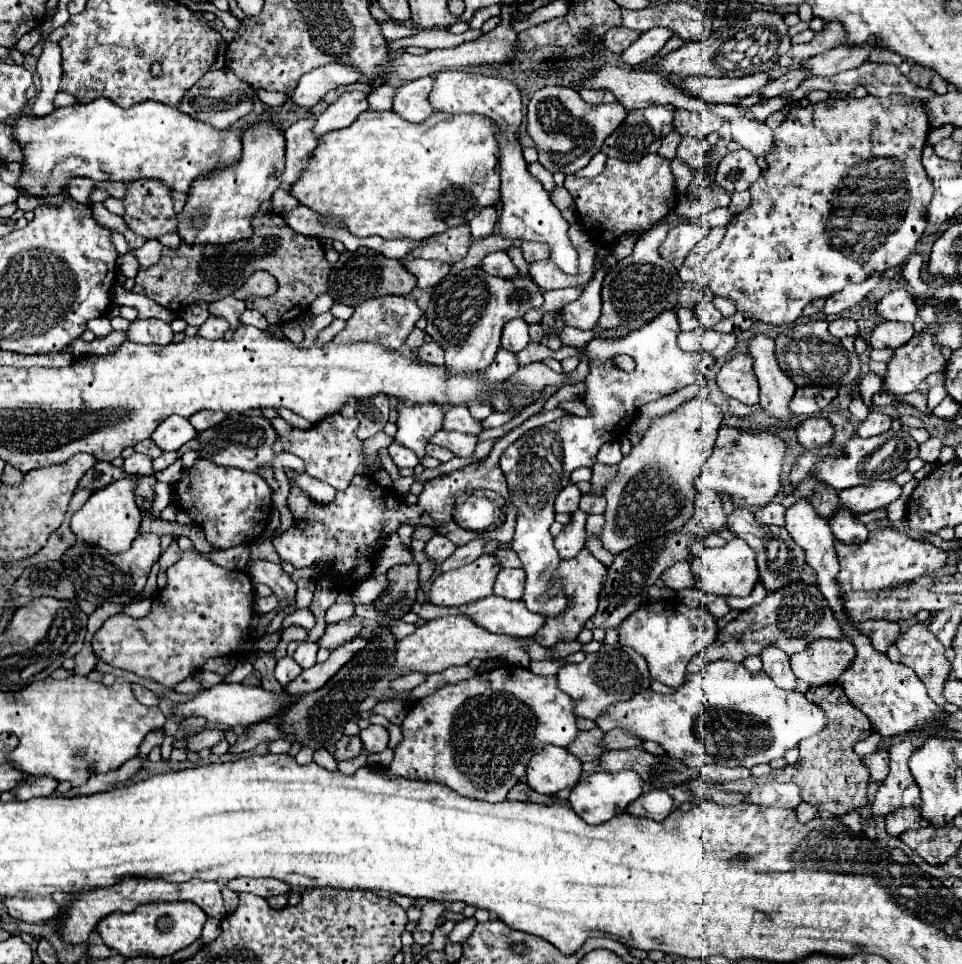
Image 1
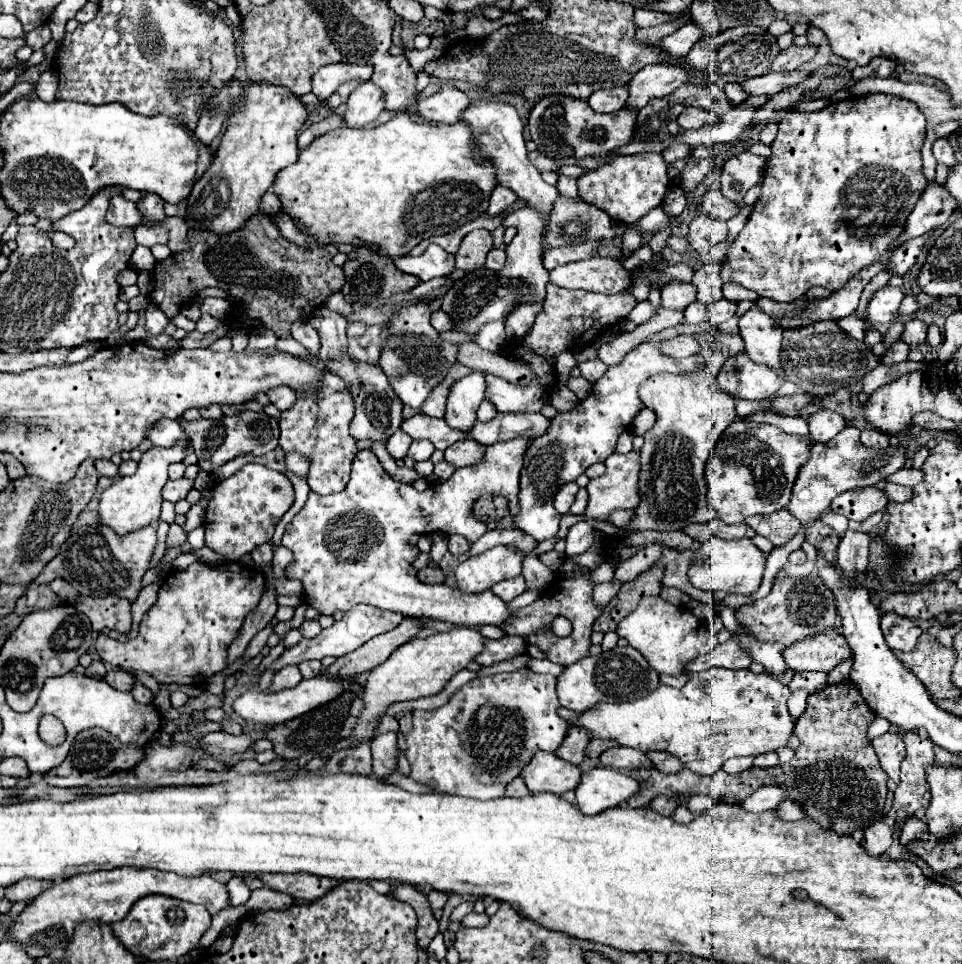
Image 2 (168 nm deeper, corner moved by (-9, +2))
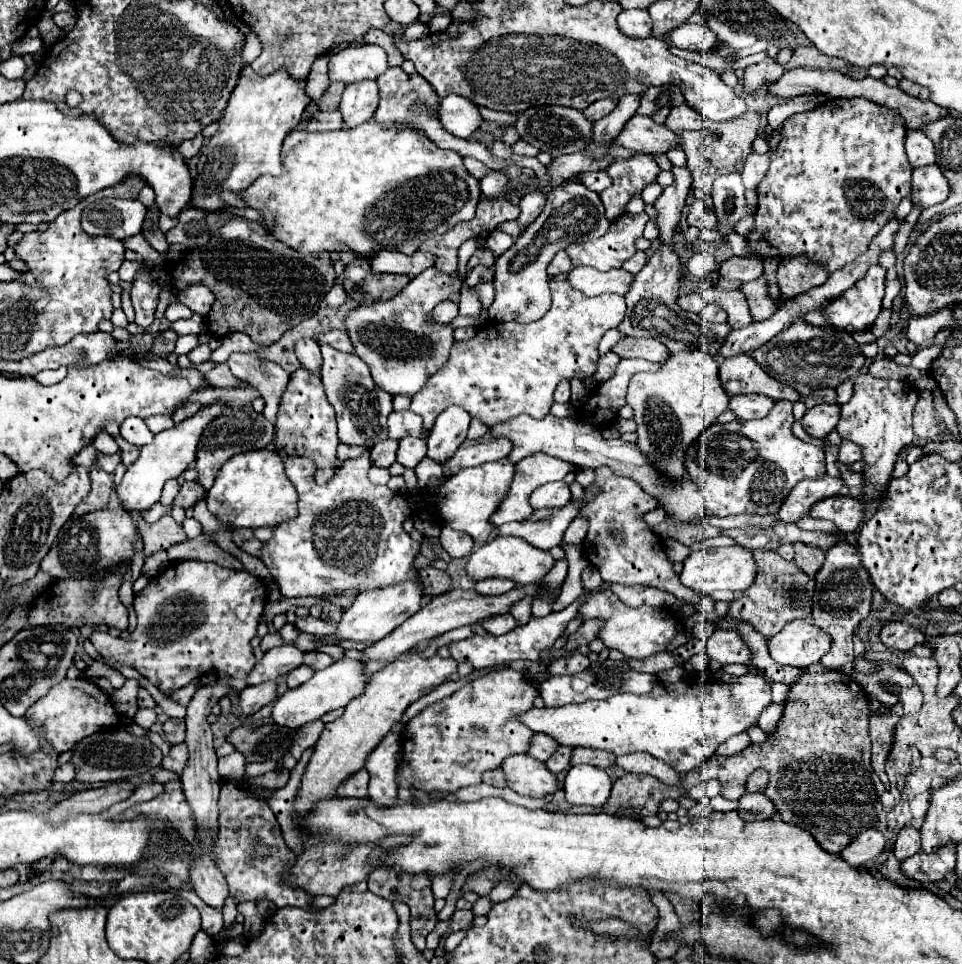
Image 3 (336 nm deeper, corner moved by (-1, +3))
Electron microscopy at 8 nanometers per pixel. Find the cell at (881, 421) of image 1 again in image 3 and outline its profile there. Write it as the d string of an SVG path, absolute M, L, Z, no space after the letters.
M842 441L840 451L838 451L838 461L840 461L842 465L852 465L852 463L856 463L856 461L860 461L860 459L862 459L860 447L856 447L856 443L846 443L846 441Z

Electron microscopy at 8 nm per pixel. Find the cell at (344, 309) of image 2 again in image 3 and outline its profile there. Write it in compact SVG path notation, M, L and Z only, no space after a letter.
M338 283L338 285L334 285L334 287L330 289L330 293L326 295L326 305L330 305L330 307L340 307L344 301L346 301L346 291L344 291L344 287Z

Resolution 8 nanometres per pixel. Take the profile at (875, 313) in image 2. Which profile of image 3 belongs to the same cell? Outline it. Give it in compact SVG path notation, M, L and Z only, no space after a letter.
M880 265L868 267L864 279L856 281L854 287L834 297L822 307L822 313L832 329L836 331L866 331L882 309L886 269Z

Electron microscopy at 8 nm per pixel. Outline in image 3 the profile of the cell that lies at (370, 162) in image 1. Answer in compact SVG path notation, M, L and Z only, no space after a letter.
M368 121L360 127L354 129L338 129L338 131L330 131L330 133L310 133L304 129L294 129L282 145L282 163L284 163L284 173L280 177L272 177L272 175L264 175L260 179L256 179L256 183L252 183L252 187L248 187L246 191L238 193L244 203L256 211L262 213L262 227L274 235L278 241L282 241L284 245L300 251L300 253L314 253L314 251L354 251L360 257L370 257L376 251L400 251L404 255L412 255L426 239L432 239L436 235L442 235L444 231L448 231L450 227L454 227L460 221L470 221L476 213L476 205L480 199L480 185L478 181L466 171L462 157L456 151L446 151L436 147L424 133L416 131L416 129L408 129L408 127L392 127L392 129L382 129L376 121Z

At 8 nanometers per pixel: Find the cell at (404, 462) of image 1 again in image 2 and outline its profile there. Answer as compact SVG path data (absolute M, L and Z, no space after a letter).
M414 440L410 444L410 450L408 450L408 456L414 460L414 462L422 462L422 460L430 460L434 452L434 444L430 440Z

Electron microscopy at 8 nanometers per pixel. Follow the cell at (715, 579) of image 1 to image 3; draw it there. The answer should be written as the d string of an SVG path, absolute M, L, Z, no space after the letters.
M718 547L718 549L702 549L702 551L692 551L688 559L684 561L684 569L680 573L680 581L704 595L710 595L718 589L728 589L728 591L744 591L748 589L756 579L756 563L752 559L752 553L744 547Z

